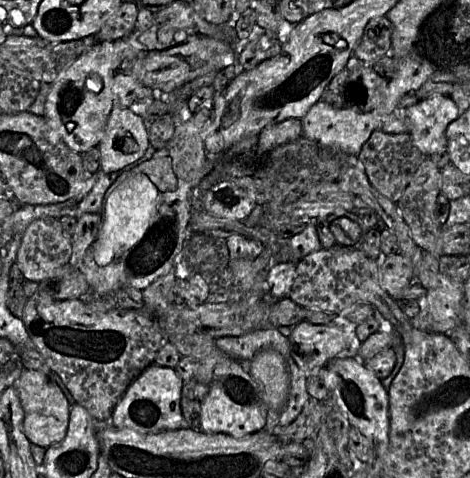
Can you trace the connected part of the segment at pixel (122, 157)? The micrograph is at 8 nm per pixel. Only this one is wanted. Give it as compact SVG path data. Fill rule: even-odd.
M129 108L113 109L106 123L104 136L97 145L100 151L100 168L113 173L133 164L146 153L150 146L148 124Z

